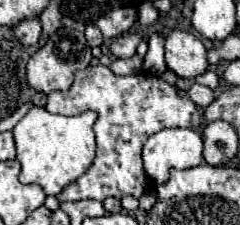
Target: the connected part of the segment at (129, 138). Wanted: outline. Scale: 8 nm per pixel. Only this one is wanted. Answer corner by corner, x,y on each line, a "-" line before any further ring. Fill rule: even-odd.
87,66
85,70
79,70
75,74
75,80
69,90
65,92
51,92
47,96
47,110
53,114
83,114
85,110
95,110
99,114
97,122
93,124
93,130
97,134
97,156
91,164
91,168
79,176
63,194
57,196
59,202
67,200
105,200
107,196
123,198
127,194
139,198
145,188
147,188
147,174
143,170
143,160
141,160
141,148
147,142
147,138
163,128
191,128
197,130
201,124
201,112
189,98
177,96
175,88
161,80
159,76
153,76
149,72
139,72
131,76
115,76
107,66

